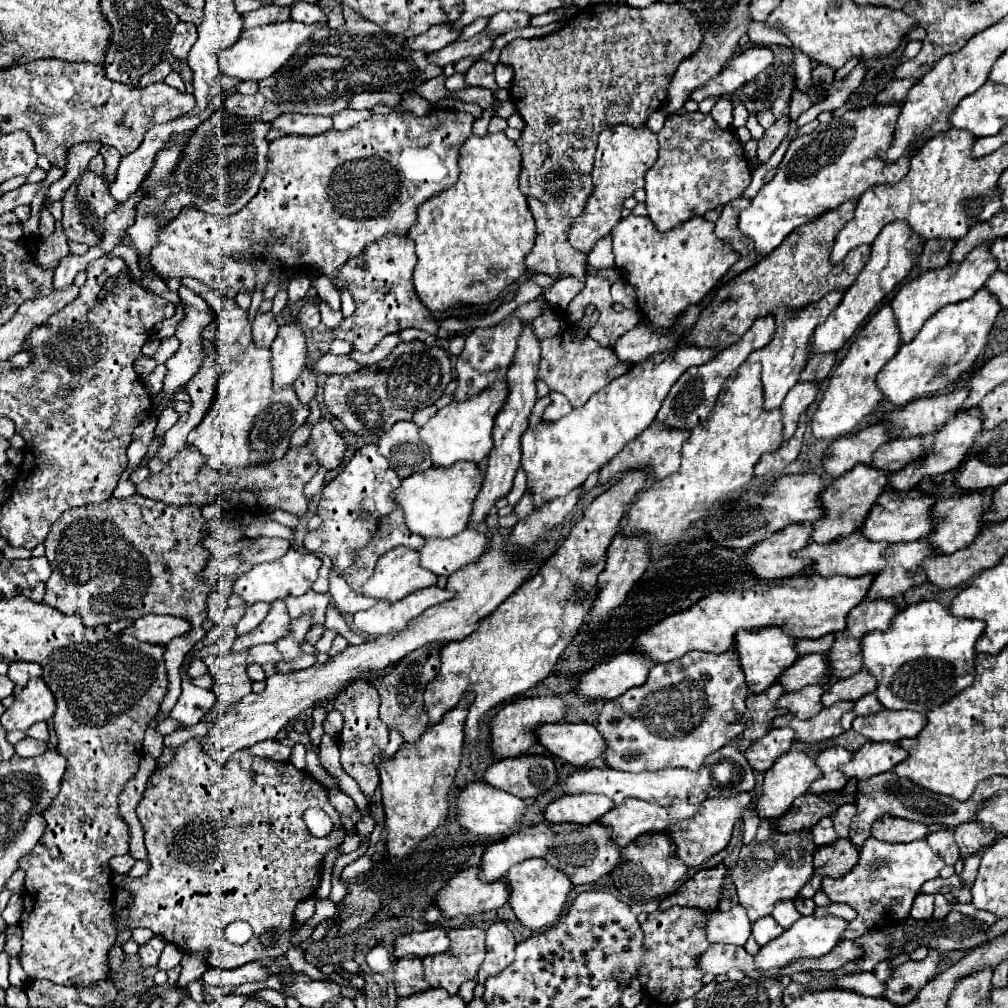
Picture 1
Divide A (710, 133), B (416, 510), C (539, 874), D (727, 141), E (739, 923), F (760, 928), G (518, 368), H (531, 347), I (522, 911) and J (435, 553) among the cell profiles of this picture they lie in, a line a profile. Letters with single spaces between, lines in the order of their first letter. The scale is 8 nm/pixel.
A D
B
C I
E
F
G H
J

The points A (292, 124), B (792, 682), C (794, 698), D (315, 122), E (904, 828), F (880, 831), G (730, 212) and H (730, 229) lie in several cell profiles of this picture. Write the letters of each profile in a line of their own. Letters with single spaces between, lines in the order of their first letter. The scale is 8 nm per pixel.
A D
B
C
E F
G H

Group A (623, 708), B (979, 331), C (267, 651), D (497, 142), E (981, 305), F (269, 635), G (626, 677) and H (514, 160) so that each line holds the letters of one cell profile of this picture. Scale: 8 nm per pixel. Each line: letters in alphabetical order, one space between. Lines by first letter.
A
B E
C
D H
F
G

